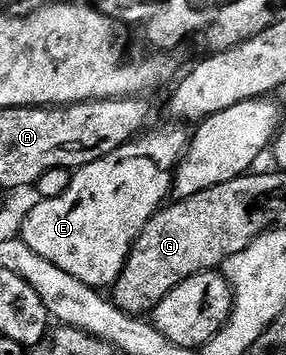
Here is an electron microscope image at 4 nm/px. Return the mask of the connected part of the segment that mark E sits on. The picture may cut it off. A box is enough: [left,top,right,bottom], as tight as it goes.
[19,131,191,289]

